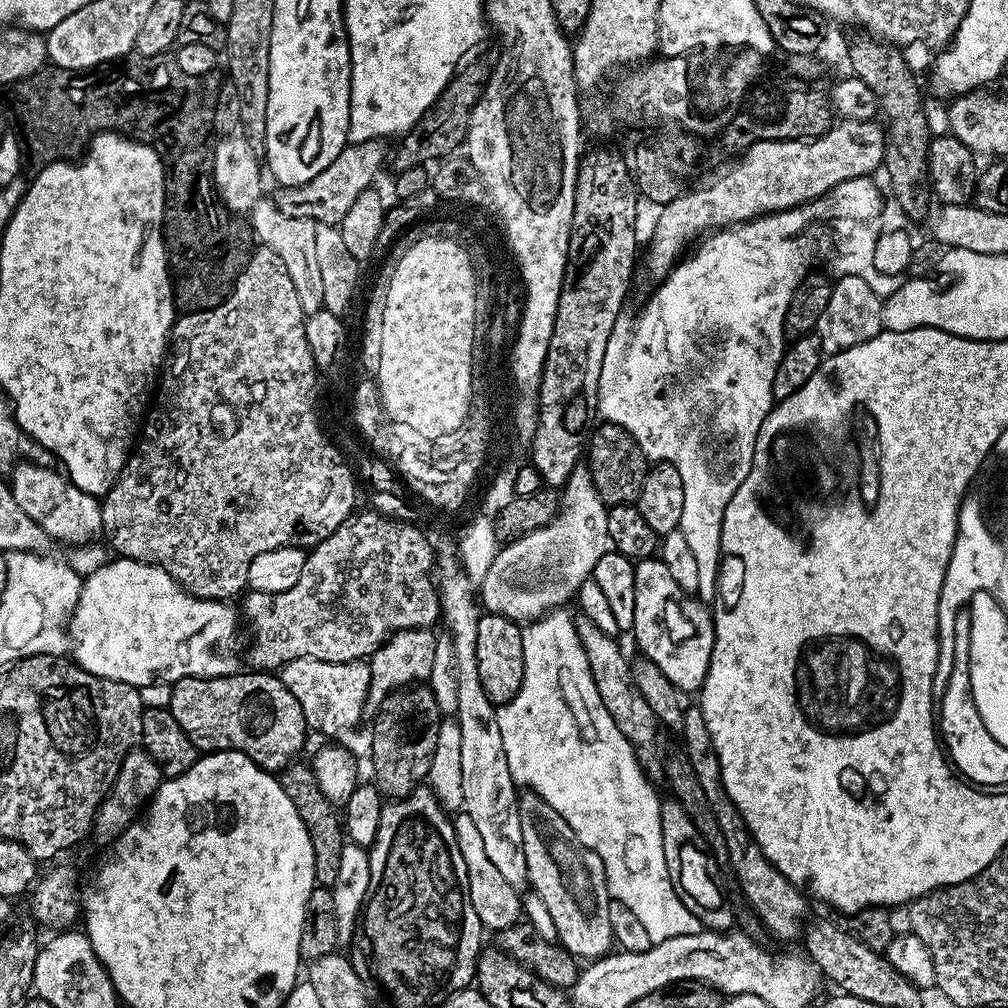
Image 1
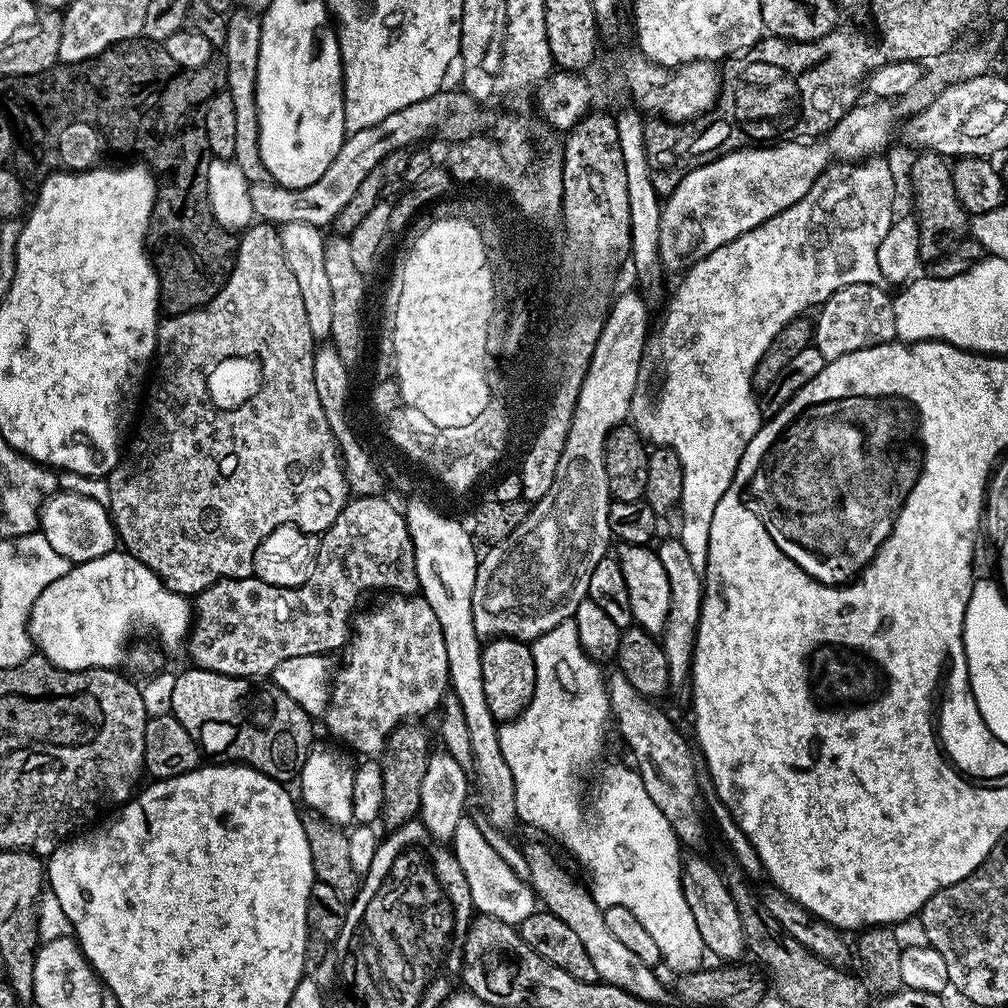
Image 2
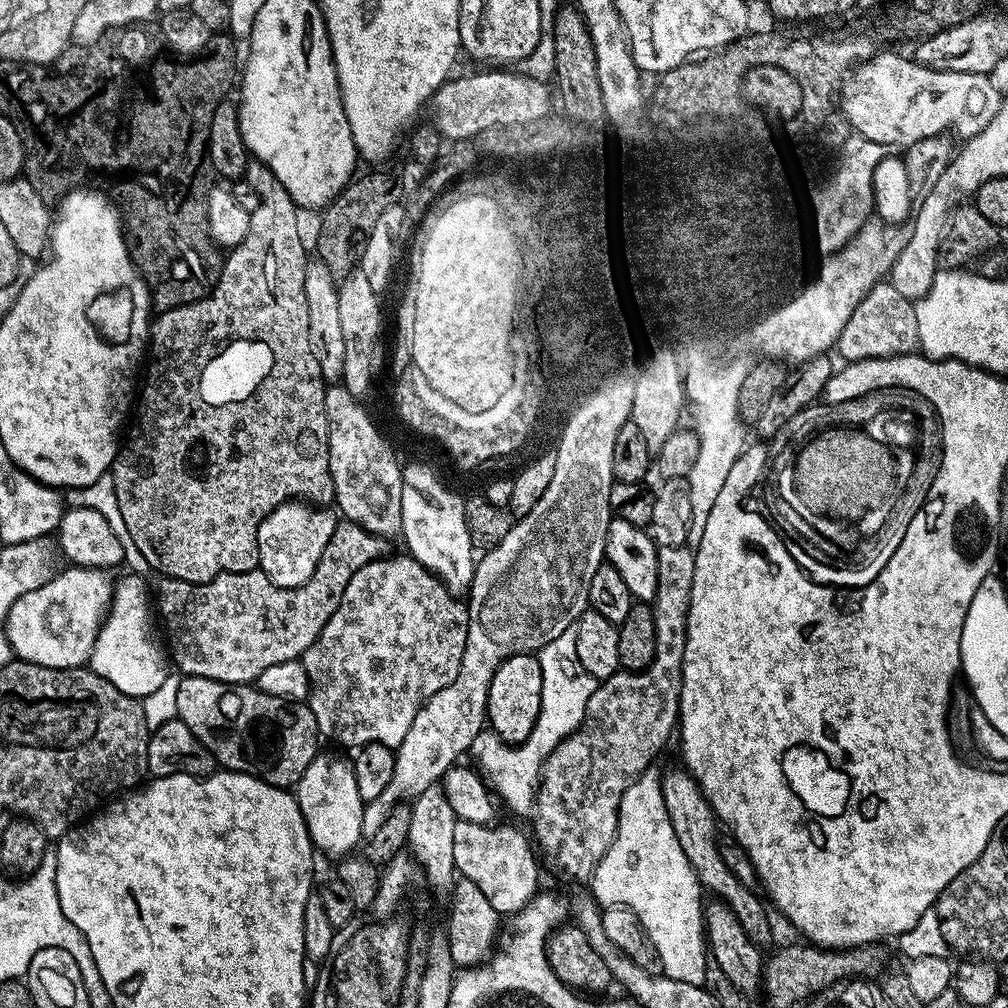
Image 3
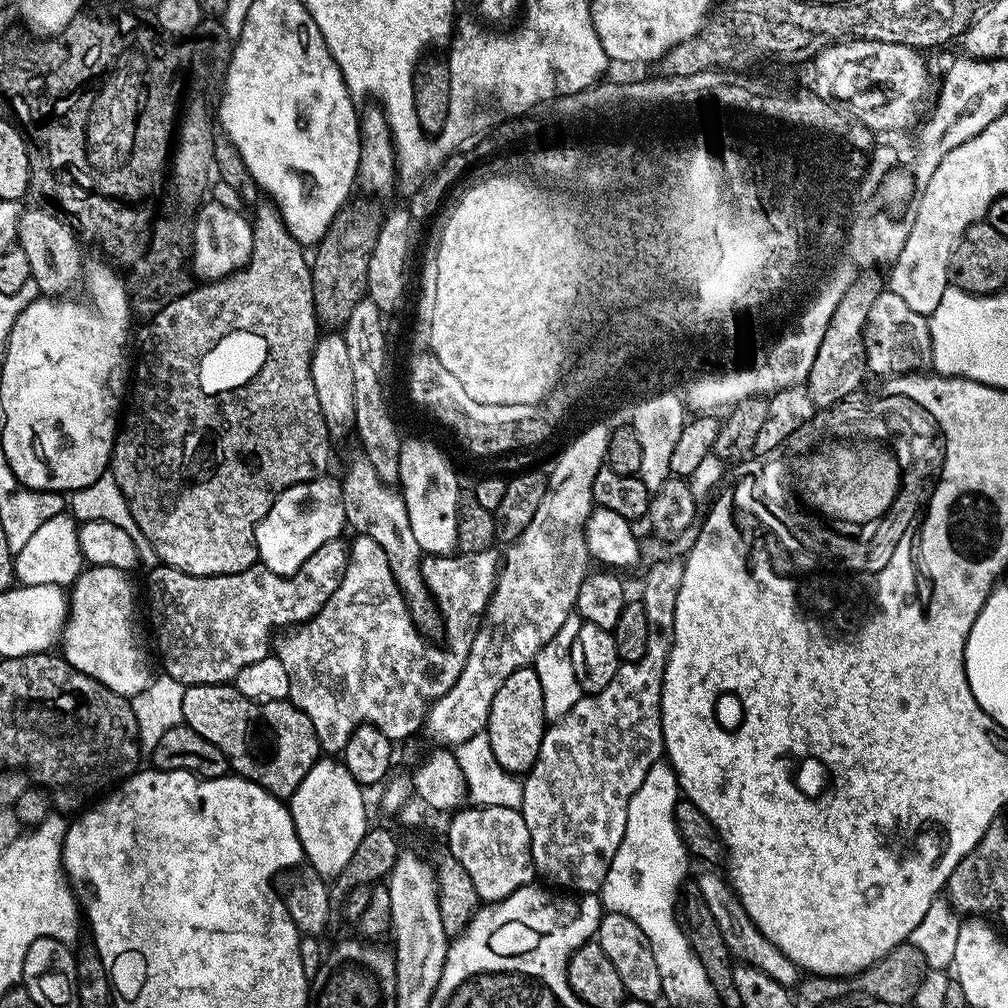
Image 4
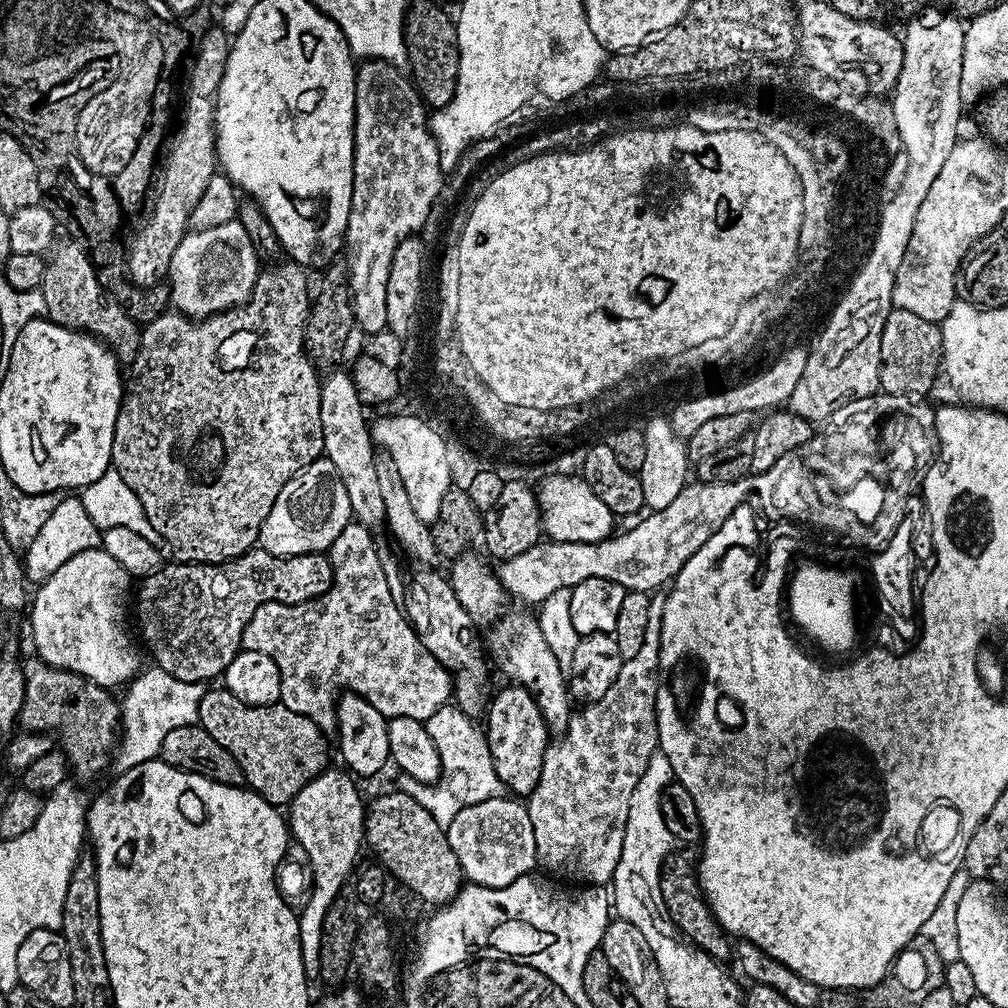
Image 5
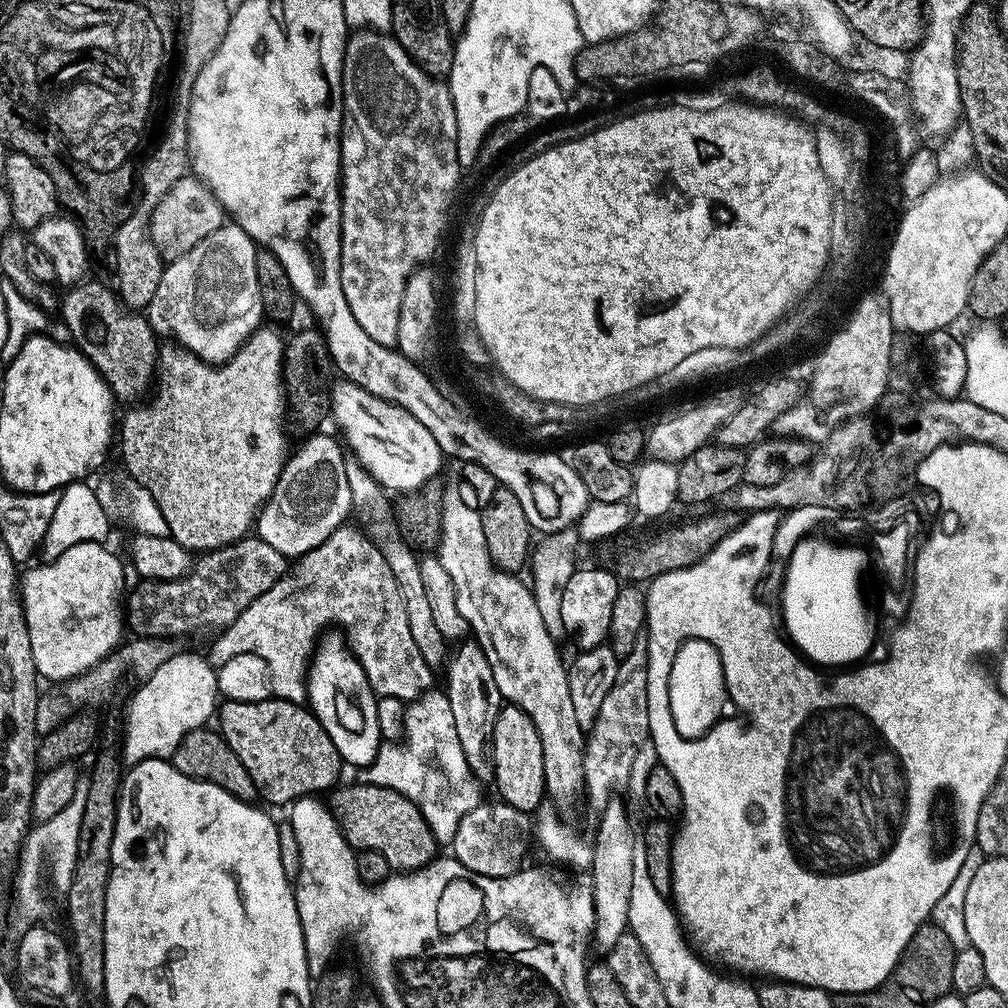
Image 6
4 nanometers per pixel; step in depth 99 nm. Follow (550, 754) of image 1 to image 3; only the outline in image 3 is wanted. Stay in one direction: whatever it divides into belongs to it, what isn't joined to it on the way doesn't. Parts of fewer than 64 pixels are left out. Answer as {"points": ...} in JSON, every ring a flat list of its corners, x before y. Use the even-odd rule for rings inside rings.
{"points":[[575,627,558,634,558,638,540,649,538,655,542,666,542,706,538,722,534,722,534,730,530,730,530,738,520,744,510,745,498,738,496,732,485,730,476,735,470,749,470,756,477,760,475,763,486,777,491,791,502,804,504,799,510,811,520,816,533,811,536,785,540,782,540,765,582,723,586,702,590,702,590,694,594,694,598,683,593,676,586,674,586,670,582,670,582,662,578,662],[655,767,647,768,628,787,626,794,622,794,616,837,611,850,605,854,602,862,598,862,596,873,590,881,590,892,601,906,624,904,634,910,658,950,663,975,678,978,678,982,703,985,710,953,706,947,704,910,700,900,702,889,690,862,686,862,686,854,682,854,682,846,678,846,678,838,674,838,674,826,670,826,670,814,666,814,666,802,660,789,661,773,656,771]]}

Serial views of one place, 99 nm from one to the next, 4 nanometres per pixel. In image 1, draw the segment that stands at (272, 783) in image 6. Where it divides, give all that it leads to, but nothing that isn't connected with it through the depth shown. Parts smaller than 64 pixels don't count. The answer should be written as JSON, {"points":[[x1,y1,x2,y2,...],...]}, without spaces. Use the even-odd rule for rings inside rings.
{"points":[[268,670,233,671,231,676,187,676,172,685,168,707,174,714,178,726,186,730,186,738,194,742,201,753,209,752,244,752,256,765,265,772,279,773,304,748,304,739,310,736,306,718,302,714,302,706,298,706,298,698,286,690,284,681,279,675]]}

